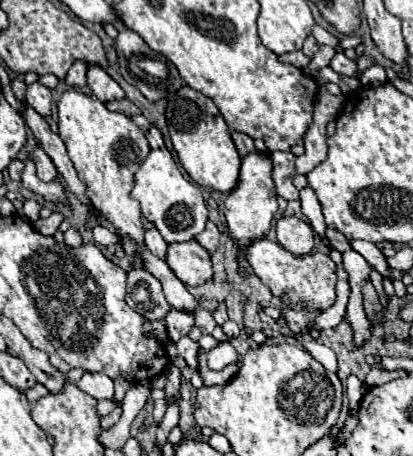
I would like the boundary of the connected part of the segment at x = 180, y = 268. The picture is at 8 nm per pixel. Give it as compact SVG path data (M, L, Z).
M197 240L169 244L167 264L175 272L175 276L187 286L199 286L211 280L213 266L209 252L197 244Z

